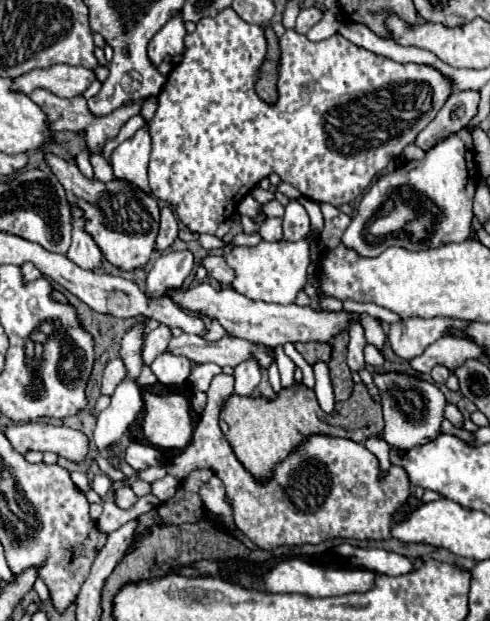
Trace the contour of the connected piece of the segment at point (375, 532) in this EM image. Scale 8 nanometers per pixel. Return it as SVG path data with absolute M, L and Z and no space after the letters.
M228 374L214 376L208 388L208 402L194 430L192 442L172 460L172 464L168 466L168 474L172 472L172 476L182 480L194 468L214 470L214 474L226 486L226 502L232 506L234 526L244 536L248 536L254 544L258 544L262 550L274 550L276 546L284 546L284 544L288 546L320 544L332 538L342 538L342 540L388 540L390 538L392 514L410 496L410 482L404 470L400 470L400 466L390 466L388 472L382 472L378 458L362 444L348 438L310 434L302 438L302 442L294 450L290 450L290 454L282 462L274 466L272 478L268 478L266 482L260 482L236 458L230 442L224 438L218 424L218 414L224 405L224 400L232 394L232 390L234 390L234 376L228 376Z

